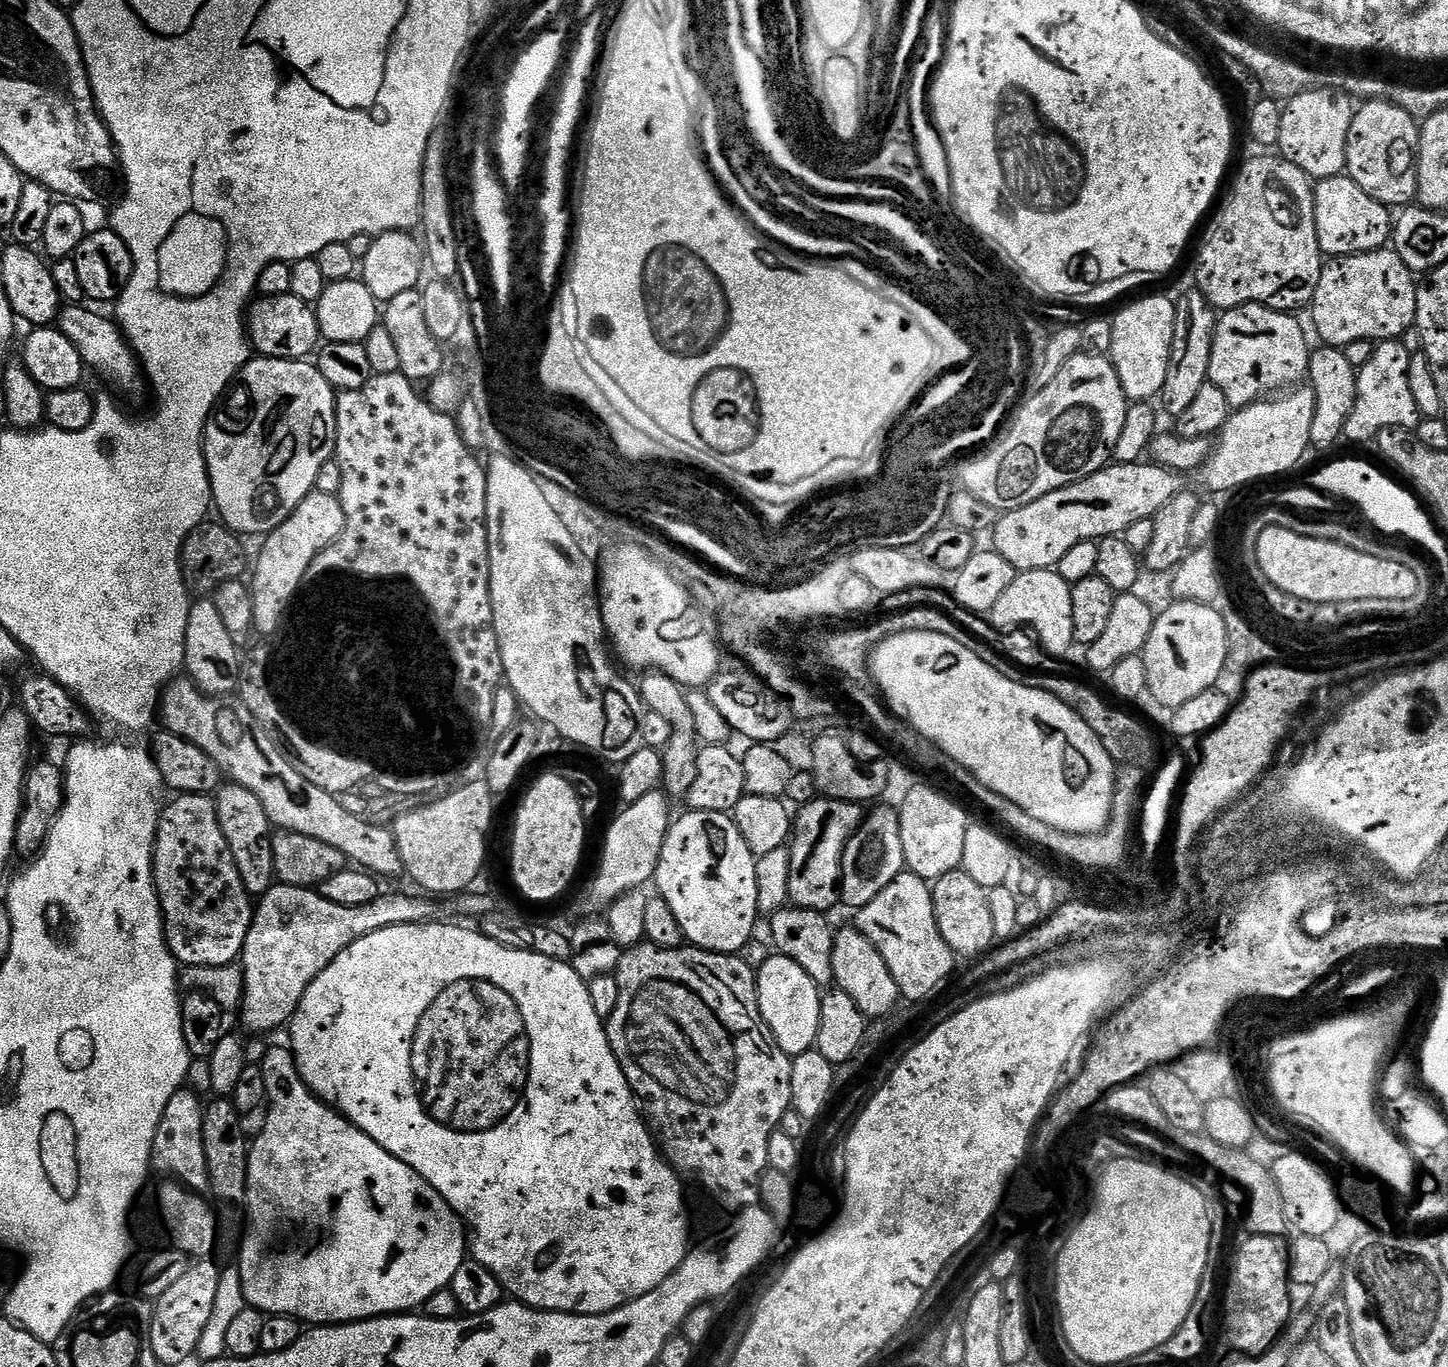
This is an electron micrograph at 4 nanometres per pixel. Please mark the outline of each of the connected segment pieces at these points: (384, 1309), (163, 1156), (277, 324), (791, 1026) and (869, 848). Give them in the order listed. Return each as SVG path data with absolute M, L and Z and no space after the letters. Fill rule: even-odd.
M287 1047L272 1048L265 1054L264 1060L258 1064L265 1078L267 1092L268 1117L260 1128L256 1140L251 1141L248 1149L248 1194L246 1216L252 1219L252 1228L256 1233L248 1240L248 1249L244 1257L238 1261L242 1290L245 1301L259 1312L273 1316L293 1316L295 1320L308 1326L323 1326L326 1324L352 1324L355 1320L373 1320L376 1316L395 1316L408 1314L413 1310L423 1309L426 1298L430 1294L438 1294L438 1290L449 1287L458 1266L466 1258L466 1225L457 1216L451 1206L445 1202L434 1190L434 1186L427 1184L416 1171L406 1162L394 1158L374 1138L370 1138L358 1126L354 1126L340 1115L336 1109L324 1103L306 1086L306 1082L298 1074L296 1060Z
M185 1086L173 1094L170 1102L166 1102L166 1110L162 1110L162 1122L158 1122L158 1130L154 1134L151 1167L161 1172L161 1177L171 1178L184 1188L196 1194L203 1193L208 1187L208 1171L206 1170L206 1142L202 1134L204 1125L205 1101L200 1101L196 1092Z
M291 294L257 299L248 312L248 333L253 349L257 349L261 357L274 357L284 362L307 359L322 340L313 305Z
M772 954L764 966L756 972L756 989L760 1013L768 1024L768 1030L776 1039L776 1044L787 1056L801 1056L803 1052L813 1051L818 1026L820 1025L821 989L790 958Z
M895 807L869 811L860 823L860 829L849 838L844 851L843 903L848 903L852 910L866 907L870 902L874 902L874 898L878 898L878 894L882 894L882 890L886 890L886 886L890 886L905 868L899 811Z

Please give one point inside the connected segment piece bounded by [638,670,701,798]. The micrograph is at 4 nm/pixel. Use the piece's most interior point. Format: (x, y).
(660, 694)

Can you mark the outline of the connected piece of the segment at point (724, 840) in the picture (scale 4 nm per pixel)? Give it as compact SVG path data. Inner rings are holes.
M685 811L685 816L678 815L671 821L665 842L662 845L661 857L658 858L657 870L654 879L655 891L670 906L675 916L678 917L678 926L682 926L685 941L693 948L702 948L706 952L723 952L725 954L740 954L743 947L751 942L757 935L756 916L761 915L758 906L758 874L756 873L756 855L746 846L746 838L738 830L736 821L727 812L693 812Z

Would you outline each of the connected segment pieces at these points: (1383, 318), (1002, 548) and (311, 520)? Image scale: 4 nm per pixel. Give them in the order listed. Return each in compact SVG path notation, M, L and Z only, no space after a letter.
M1391 247L1378 248L1375 252L1359 252L1353 256L1337 256L1325 263L1318 278L1318 290L1314 290L1310 305L1312 324L1324 339L1321 341L1329 348L1347 349L1348 344L1360 344L1363 340L1395 340L1403 337L1403 332L1416 323L1417 287L1417 277Z
M1141 462L1139 464L1118 464L1109 463L1108 467L1103 468L1100 472L1088 476L1085 480L1079 480L1076 484L1071 484L1065 488L1054 490L1034 502L1030 502L1021 508L1013 508L1005 511L999 517L994 531L991 533L994 543L994 551L1002 554L1006 562L1010 562L1016 567L1017 573L1033 572L1043 568L1055 569L1056 563L1066 554L1066 550L1071 550L1078 546L1078 542L1094 540L1103 541L1103 536L1119 537L1134 522L1151 520L1174 494L1182 490L1180 484L1181 477L1173 474L1166 468L1160 467L1155 462Z
M313 490L272 532L263 537L264 545L260 548L260 557L256 560L256 573L250 579L252 601L254 602L254 629L268 638L275 637L280 630L280 623L288 611L288 603L296 597L300 583L306 578L306 570L310 570L310 562L326 550L344 532L346 514L342 514L339 496L322 494Z

